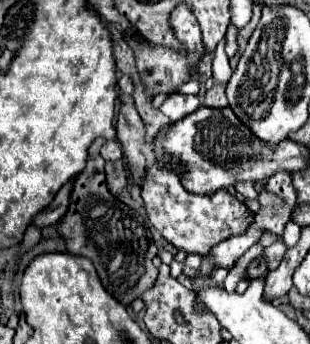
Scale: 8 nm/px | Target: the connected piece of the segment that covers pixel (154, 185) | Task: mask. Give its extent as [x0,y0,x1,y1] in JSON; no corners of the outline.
[142,161,254,255]

